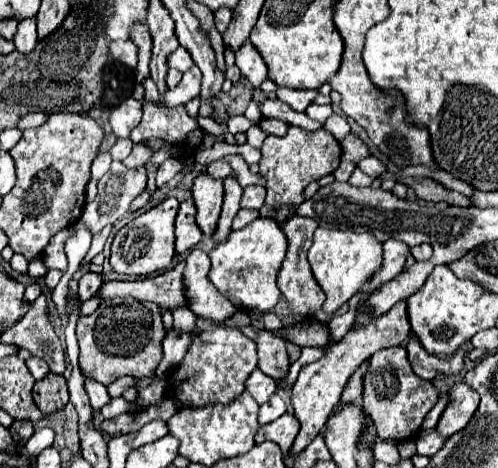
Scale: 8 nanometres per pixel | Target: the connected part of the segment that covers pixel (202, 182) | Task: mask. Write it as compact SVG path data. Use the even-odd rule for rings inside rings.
M202 172L194 178L192 200L196 204L196 222L206 236L212 236L216 222L220 218L222 200L224 200L224 180L216 180L210 174Z

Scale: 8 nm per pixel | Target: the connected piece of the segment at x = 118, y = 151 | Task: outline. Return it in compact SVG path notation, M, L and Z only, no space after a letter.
M126 138L126 140L116 140L110 154L112 154L114 160L124 160L130 154L130 150L132 150L132 142Z

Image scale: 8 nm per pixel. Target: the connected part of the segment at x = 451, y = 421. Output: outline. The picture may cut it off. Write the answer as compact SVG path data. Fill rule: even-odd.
M466 382L454 384L454 388L450 390L450 396L452 396L452 402L444 410L444 414L436 426L436 432L446 438L460 432L470 422L470 418L474 416L476 408L478 408L478 402L480 402L478 392L474 388L470 388Z

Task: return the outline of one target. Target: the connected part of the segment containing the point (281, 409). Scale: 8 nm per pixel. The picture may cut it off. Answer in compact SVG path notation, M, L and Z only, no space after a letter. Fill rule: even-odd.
M274 394L268 402L264 402L264 404L260 406L260 412L258 412L258 424L264 426L264 424L268 424L268 422L274 422L274 420L280 418L284 412L286 412L284 400L282 400L278 394Z

